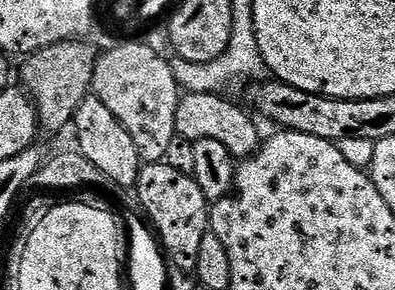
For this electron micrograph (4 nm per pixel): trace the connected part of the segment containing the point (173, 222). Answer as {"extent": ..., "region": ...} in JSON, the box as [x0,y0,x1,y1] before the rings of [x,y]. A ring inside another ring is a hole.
{"extent":[135,163,211,270],"region":[[[145,163],[142,164],[141,174],[135,186],[136,193],[137,201],[141,204],[140,212],[155,230],[168,264],[174,270],[175,268],[196,270],[203,235],[211,232],[209,227],[211,202],[205,198],[203,191],[199,191],[199,183],[195,183],[192,175],[175,171],[175,167],[170,165]]]}

